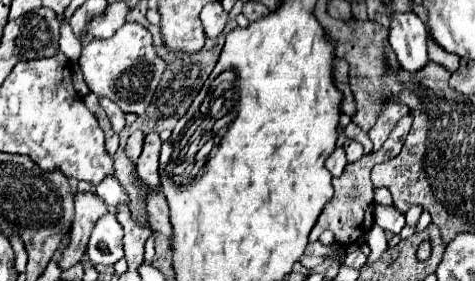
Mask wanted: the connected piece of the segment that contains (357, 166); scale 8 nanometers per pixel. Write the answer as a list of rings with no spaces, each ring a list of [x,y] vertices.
[[[411,114],[405,116],[405,118],[401,118],[397,122],[397,126],[391,130],[391,134],[385,140],[385,144],[377,152],[365,154],[361,160],[348,163],[345,166],[345,170],[343,170],[343,174],[339,178],[333,178],[335,196],[325,204],[323,212],[319,214],[315,226],[313,226],[311,234],[309,234],[309,242],[319,240],[321,232],[331,230],[335,234],[335,242],[339,246],[351,246],[351,244],[355,244],[359,238],[363,238],[371,230],[371,226],[375,224],[373,222],[373,204],[375,204],[373,202],[373,192],[375,192],[375,188],[373,188],[373,182],[371,182],[371,170],[373,170],[375,164],[387,162],[387,160],[391,160],[393,156],[397,156],[401,152],[401,146],[403,146],[405,138],[409,134],[409,128],[411,128],[411,120],[413,120]]]

